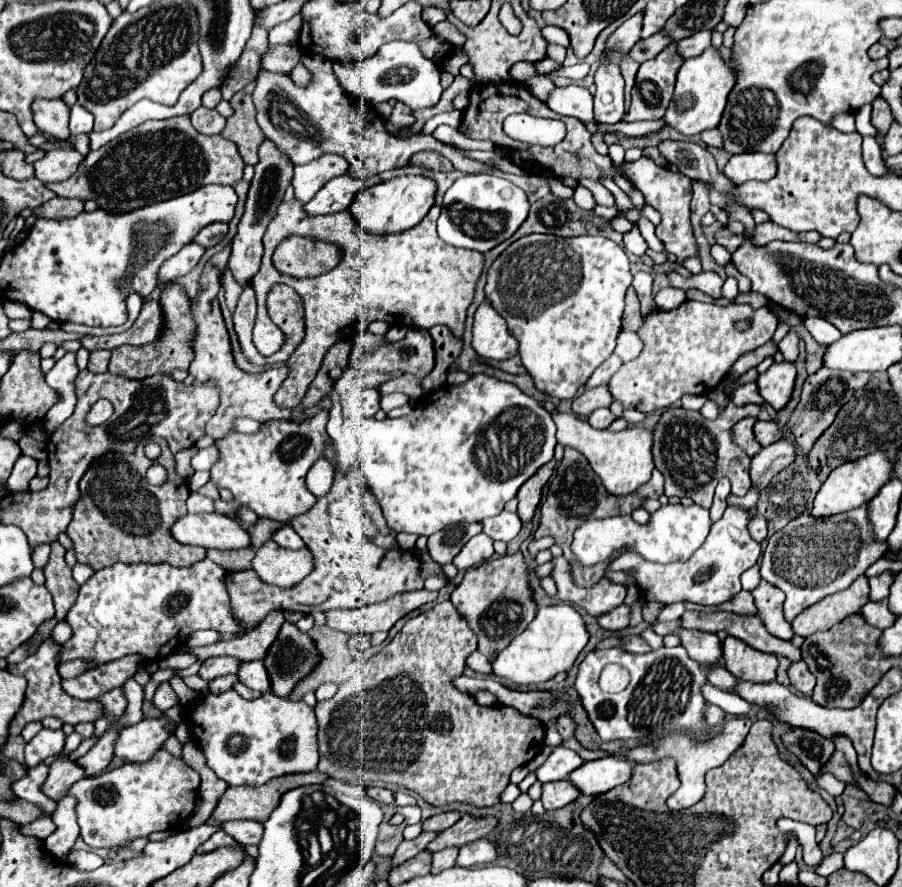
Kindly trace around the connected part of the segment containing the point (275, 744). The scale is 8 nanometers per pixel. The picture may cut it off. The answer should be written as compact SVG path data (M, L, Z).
M229 689L227 693L207 695L201 705L187 709L187 723L193 739L205 753L207 765L227 785L259 787L281 775L315 771L319 763L317 719L303 701L293 703L273 693L247 701Z

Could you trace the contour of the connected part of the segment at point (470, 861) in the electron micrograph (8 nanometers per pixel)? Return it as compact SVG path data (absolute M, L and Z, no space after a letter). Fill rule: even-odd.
M477 839L459 849L459 857L455 865L473 867L481 863L491 863L493 859L495 859L495 845L491 845L491 841L487 839Z

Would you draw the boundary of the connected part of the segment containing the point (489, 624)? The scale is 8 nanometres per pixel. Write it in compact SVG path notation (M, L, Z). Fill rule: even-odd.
M523 553L503 555L491 559L475 569L469 569L451 593L451 603L455 609L469 621L471 629L479 637L479 647L467 659L467 665L481 675L491 675L491 663L495 657L519 635L527 629L527 625L537 615L537 603L533 601L533 589L529 585L529 567L523 559Z

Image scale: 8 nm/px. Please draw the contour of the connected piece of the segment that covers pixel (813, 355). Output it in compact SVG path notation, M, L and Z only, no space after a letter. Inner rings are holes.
M803 331L801 339L803 339L805 345L807 345L807 373L811 375L811 373L815 373L815 371L823 365L823 355L825 355L827 347L817 345L817 343L813 341L813 337L811 337L807 331Z

